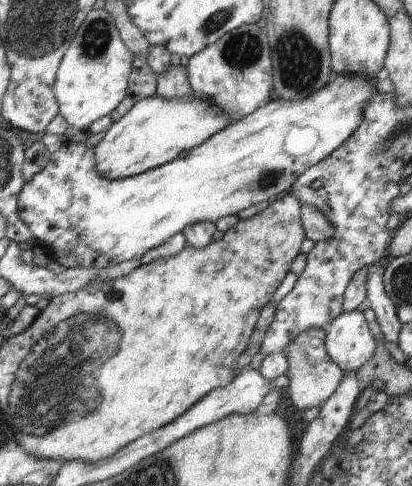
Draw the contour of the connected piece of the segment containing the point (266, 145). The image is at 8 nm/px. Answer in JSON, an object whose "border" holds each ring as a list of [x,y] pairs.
{"border":[[[384,69],[370,79],[366,79],[365,76],[361,74],[349,76],[348,74],[331,73],[329,81],[325,86],[320,90],[308,94],[305,98],[288,101],[275,97],[269,102],[258,106],[252,114],[245,115],[244,118],[232,122],[226,129],[213,135],[206,143],[193,149],[183,159],[176,158],[174,161],[164,164],[162,167],[157,167],[146,173],[124,179],[108,179],[98,171],[97,163],[95,163],[95,146],[89,147],[85,145],[84,142],[66,140],[61,148],[50,153],[49,162],[46,167],[37,174],[34,174],[25,183],[19,197],[18,211],[20,217],[30,226],[36,243],[46,250],[52,260],[57,261],[66,268],[107,268],[118,264],[122,265],[131,259],[136,259],[136,257],[144,255],[147,251],[153,250],[155,247],[161,246],[162,243],[168,242],[173,235],[183,233],[188,225],[202,222],[216,223],[223,217],[237,215],[239,211],[242,211],[249,205],[258,202],[270,202],[272,199],[282,196],[284,193],[289,193],[294,180],[299,175],[302,175],[303,171],[306,171],[309,167],[312,167],[312,165],[324,159],[331,151],[334,151],[339,145],[342,145],[349,135],[353,134],[354,129],[358,127],[358,124],[363,118],[363,109],[369,102],[370,97],[374,94],[378,94],[375,88],[376,83],[385,78],[387,78],[387,76]]]}

